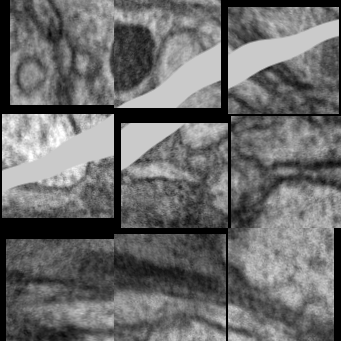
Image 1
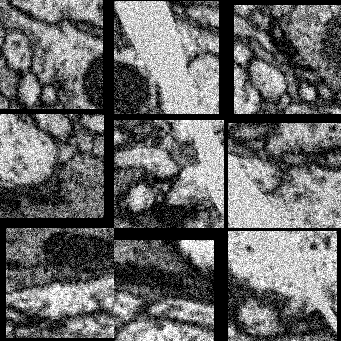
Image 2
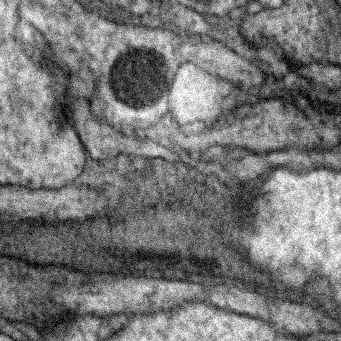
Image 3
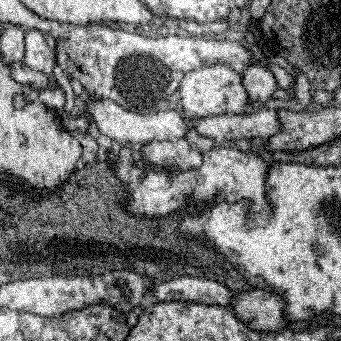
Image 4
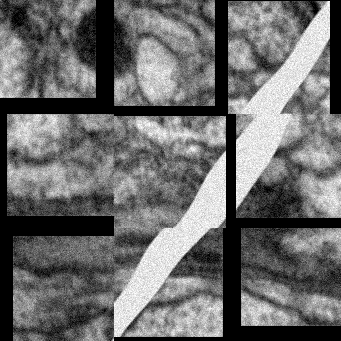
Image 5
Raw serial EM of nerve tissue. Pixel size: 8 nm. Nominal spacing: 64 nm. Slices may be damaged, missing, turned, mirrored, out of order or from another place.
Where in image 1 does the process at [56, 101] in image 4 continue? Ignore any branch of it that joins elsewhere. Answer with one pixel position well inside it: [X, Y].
[65, 51]

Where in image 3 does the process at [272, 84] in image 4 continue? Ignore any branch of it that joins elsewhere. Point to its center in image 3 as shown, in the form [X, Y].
[216, 59]

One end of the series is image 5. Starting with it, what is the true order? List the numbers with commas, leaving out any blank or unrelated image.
5, 3, 1, 2, 4

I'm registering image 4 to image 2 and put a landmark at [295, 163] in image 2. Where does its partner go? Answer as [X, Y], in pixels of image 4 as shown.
[280, 162]

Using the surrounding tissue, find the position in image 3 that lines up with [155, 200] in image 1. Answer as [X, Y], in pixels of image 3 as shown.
[153, 182]

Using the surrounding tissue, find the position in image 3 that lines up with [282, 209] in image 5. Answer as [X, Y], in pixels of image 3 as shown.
[253, 203]

